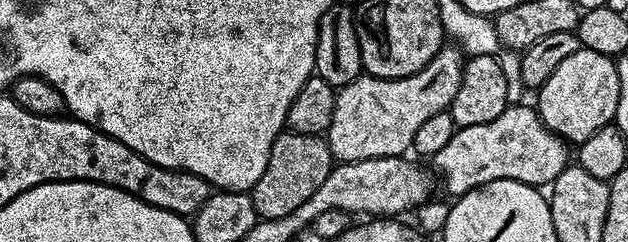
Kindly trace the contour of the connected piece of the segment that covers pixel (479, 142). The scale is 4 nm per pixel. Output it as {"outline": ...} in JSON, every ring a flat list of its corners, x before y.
{"outline":[[511,104,491,124,458,128,449,143,433,155,431,165,437,169,447,193,460,196,476,186,491,184,491,180,519,180,519,184,528,186,552,187,559,172,570,165,571,150,565,139,541,123,532,105,525,105]]}

